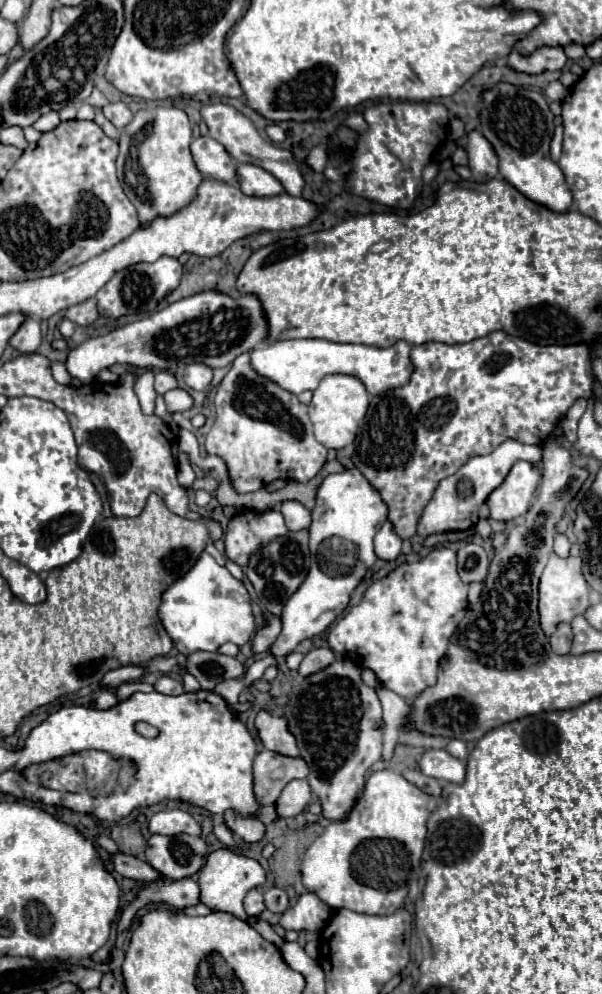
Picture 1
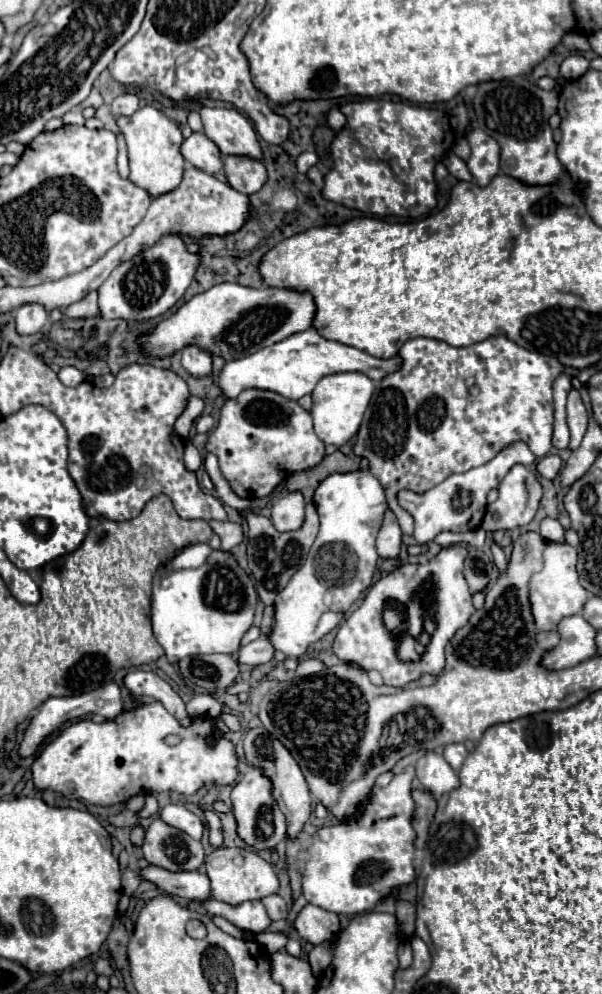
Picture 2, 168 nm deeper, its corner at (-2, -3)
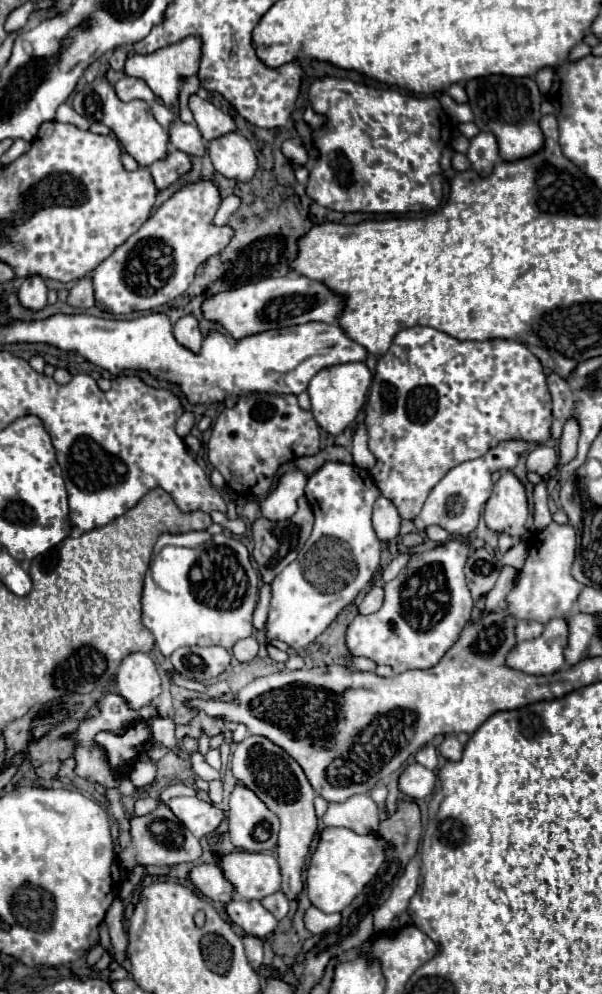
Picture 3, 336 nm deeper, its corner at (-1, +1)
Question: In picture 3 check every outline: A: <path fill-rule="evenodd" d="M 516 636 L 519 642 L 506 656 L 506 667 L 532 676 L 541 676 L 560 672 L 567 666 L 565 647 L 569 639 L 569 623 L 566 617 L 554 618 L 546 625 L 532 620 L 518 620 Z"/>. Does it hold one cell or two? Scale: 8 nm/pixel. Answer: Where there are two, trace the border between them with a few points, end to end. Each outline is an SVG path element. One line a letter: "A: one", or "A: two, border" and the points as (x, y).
A: two, border (544, 625), (542, 631), (535, 639), (521, 640), (519, 642)

